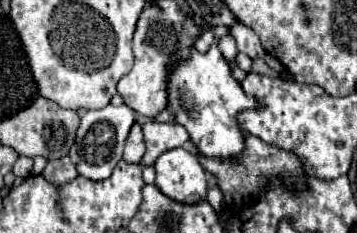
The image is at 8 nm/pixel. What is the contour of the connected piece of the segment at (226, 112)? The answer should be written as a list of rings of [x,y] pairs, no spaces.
[[[214,26],[212,30],[216,32],[216,42],[206,54],[198,54],[196,50],[192,50],[192,56],[188,60],[182,60],[174,66],[168,86],[168,108],[172,108],[174,112],[174,122],[182,124],[188,130],[190,140],[198,152],[206,156],[228,158],[242,152],[244,148],[244,132],[236,122],[236,114],[240,110],[256,108],[258,102],[252,96],[244,94],[242,86],[232,78],[232,66],[218,50],[218,40],[228,34],[228,28]]]

